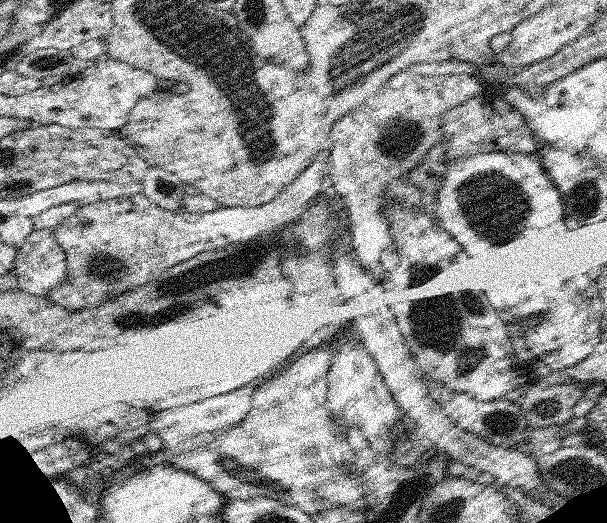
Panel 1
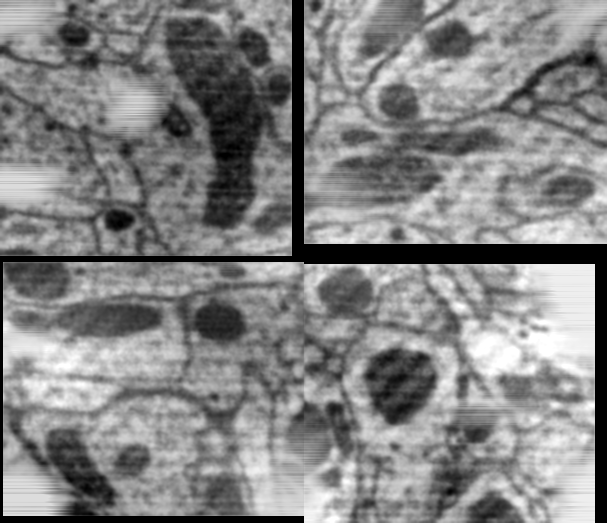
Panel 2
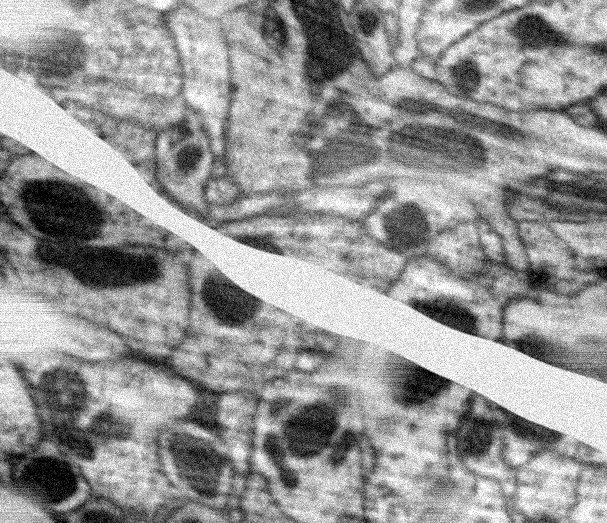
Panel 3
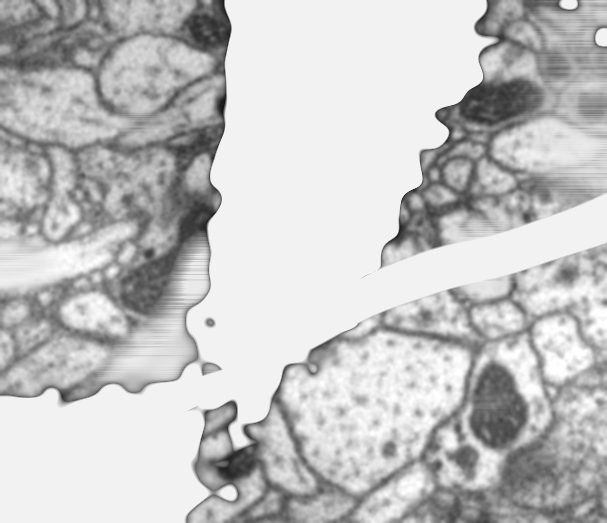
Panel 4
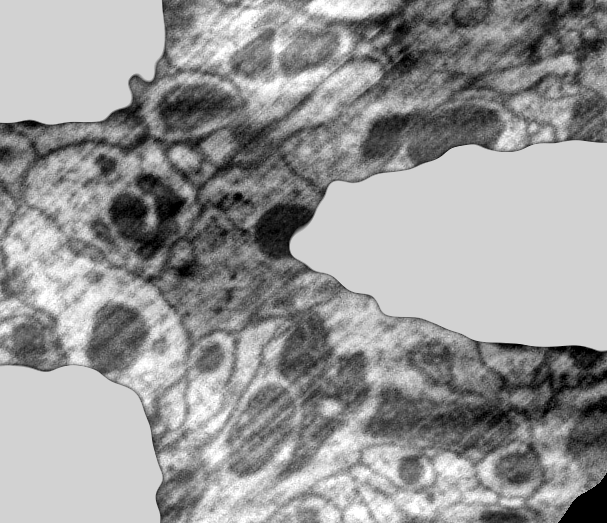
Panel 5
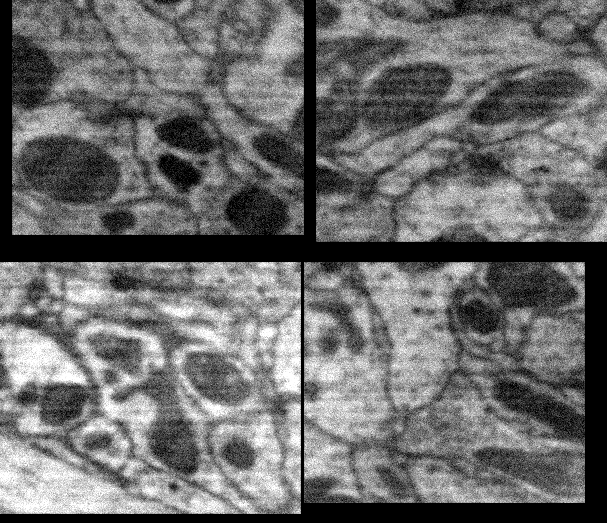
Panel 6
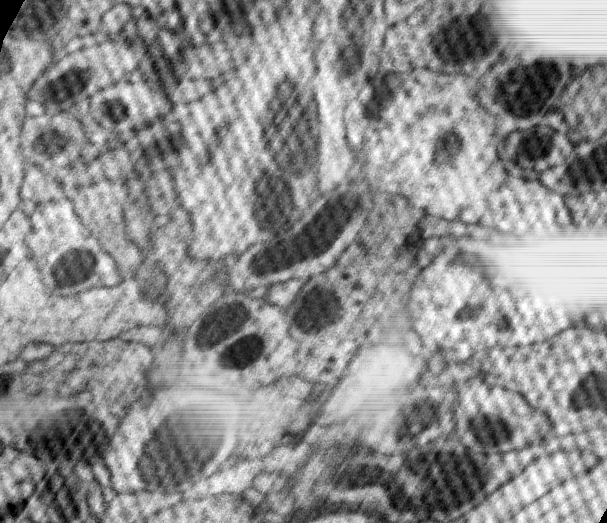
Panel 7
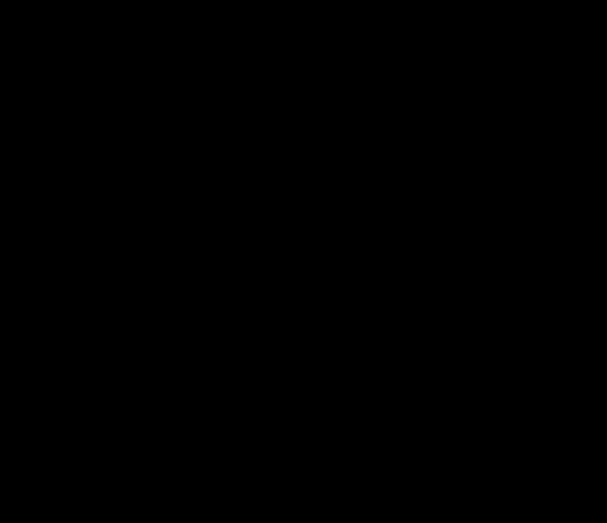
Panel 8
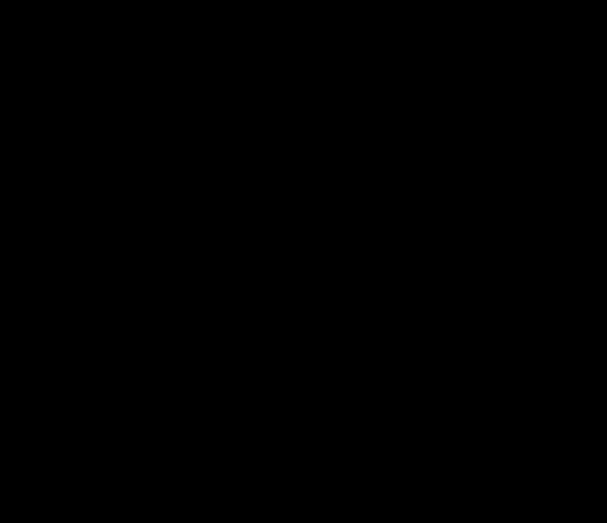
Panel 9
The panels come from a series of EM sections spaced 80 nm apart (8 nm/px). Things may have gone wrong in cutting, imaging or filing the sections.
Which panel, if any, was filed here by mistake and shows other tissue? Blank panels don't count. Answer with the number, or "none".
4

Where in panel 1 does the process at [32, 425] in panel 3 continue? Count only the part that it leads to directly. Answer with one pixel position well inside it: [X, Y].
[162, 501]

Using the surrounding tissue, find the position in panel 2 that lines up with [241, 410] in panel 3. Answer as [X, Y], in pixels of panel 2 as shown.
[251, 428]

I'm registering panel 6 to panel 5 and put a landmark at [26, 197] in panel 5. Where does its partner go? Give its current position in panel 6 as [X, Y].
[392, 420]

